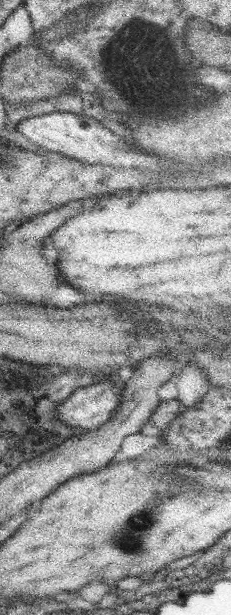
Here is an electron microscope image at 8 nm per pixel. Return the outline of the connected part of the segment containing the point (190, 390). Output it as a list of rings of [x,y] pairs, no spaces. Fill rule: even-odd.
[[[193,363],[182,368],[176,381],[177,399],[184,407],[197,405],[210,389],[201,369]]]

